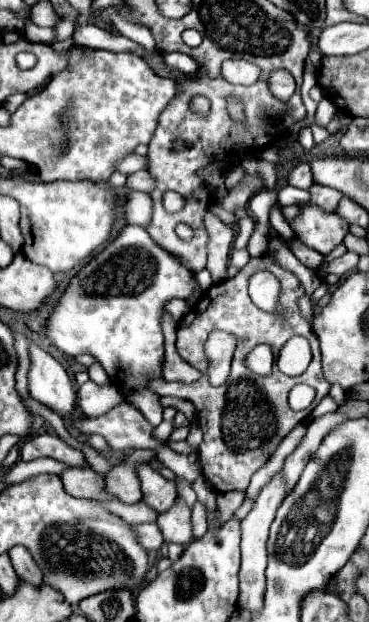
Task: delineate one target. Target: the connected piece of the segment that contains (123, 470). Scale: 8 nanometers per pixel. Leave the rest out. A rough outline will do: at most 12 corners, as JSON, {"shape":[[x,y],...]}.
{"shape":[[134,450],[106,474],[106,490],[126,504],[140,502],[136,468],[156,458]]}

